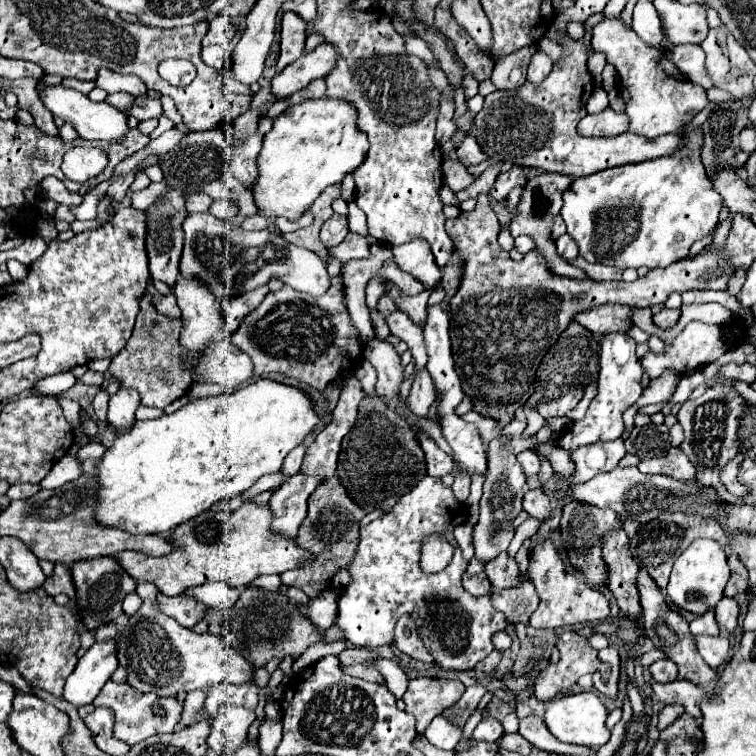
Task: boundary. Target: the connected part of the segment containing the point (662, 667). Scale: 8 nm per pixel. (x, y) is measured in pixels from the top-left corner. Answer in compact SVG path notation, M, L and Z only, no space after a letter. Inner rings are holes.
M659 660L651 666L651 676L653 680L661 682L661 684L667 684L677 680L677 664L673 664L671 660ZM655 674L659 674L655 678Z

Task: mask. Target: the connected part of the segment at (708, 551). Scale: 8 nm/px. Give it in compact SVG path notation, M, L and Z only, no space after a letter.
M697 540L675 560L667 584L667 594L679 608L693 614L705 614L723 598L723 588L727 580L729 580L729 566L721 544L715 540Z

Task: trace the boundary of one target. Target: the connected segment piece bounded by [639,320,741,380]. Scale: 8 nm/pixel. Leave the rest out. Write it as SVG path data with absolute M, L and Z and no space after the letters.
M695 320L695 322L689 322L673 342L669 342L669 344L665 342L665 350L661 354L657 354L653 350L647 350L639 362L643 366L643 372L647 372L651 380L659 378L665 370L673 370L675 374L683 376L683 374L689 374L689 372L697 370L699 366L705 366L709 360L715 360L715 358L723 356L733 344L737 344L739 336L741 334L739 334L737 326L733 326L731 332L725 334L725 330L721 326L703 324L703 322Z

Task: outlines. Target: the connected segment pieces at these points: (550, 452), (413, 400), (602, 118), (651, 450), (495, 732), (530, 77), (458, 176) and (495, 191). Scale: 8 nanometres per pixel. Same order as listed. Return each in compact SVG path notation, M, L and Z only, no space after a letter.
M539 444L537 450L549 460L549 464L553 466L555 474L561 478L569 478L575 472L575 462L571 460L569 452L553 446L553 444Z
M423 370L413 382L411 396L409 396L409 408L419 418L427 418L429 408L433 406L435 398L437 398L437 388L433 386L433 378L427 374L427 370Z
M611 108L599 112L599 114L587 114L577 130L581 136L617 136L623 134L629 126L629 118L625 118L625 112L615 112Z
M649 424L643 428L633 428L631 436L625 440L625 448L629 454L639 456L641 460L667 454L671 448L669 428L665 424L663 426Z
M493 716L489 718L483 718L479 722L479 726L473 730L473 740L479 740L479 742L497 742L501 736L503 736L503 726L499 720L495 720Z
M537 52L527 70L527 82L535 84L535 86L541 84L545 80L545 76L551 72L551 68L553 68L553 60L545 52Z
M445 156L445 160L443 160L443 176L445 176L445 184L451 190L463 190L475 182L475 178L467 172L467 168L463 164L449 156Z
M513 166L511 170L507 172L501 172L493 184L493 188L489 190L489 198L495 200L495 202L501 202L507 198L507 194L523 184L525 180L529 180L531 176L535 176L535 170L529 170L529 168L521 168L521 166Z

